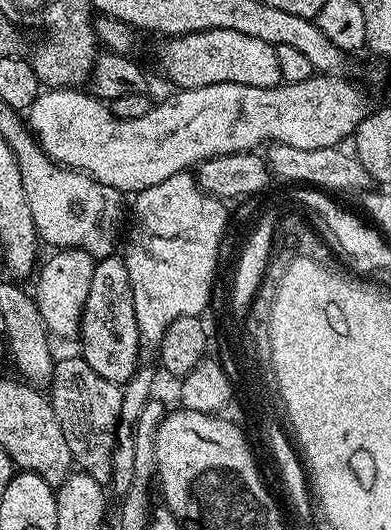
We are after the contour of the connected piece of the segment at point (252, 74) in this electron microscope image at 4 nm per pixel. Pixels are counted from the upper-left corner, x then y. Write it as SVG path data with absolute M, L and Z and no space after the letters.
M211 29L185 33L160 42L157 61L167 80L178 90L198 89L215 83L243 83L247 87L275 87L282 84L276 48L263 39L251 39L240 31Z

